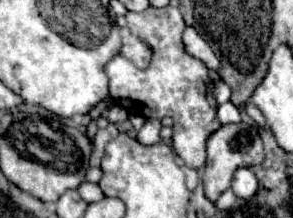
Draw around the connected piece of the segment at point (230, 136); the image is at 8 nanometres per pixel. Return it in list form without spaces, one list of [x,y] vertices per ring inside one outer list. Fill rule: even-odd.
[[[231,123],[219,127],[209,139],[207,139],[207,165],[203,169],[203,185],[205,185],[205,197],[211,201],[217,201],[217,197],[229,189],[231,177],[235,169],[239,167],[251,167],[263,161],[263,143],[257,133],[257,127],[249,123]]]

